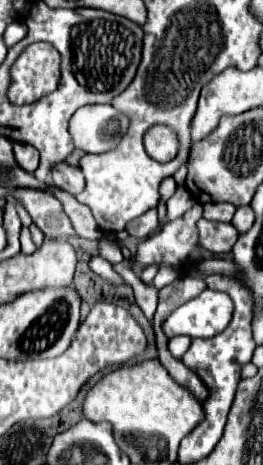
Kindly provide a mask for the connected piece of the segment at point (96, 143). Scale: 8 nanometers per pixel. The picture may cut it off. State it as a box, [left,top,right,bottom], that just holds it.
[69,104,129,152]

